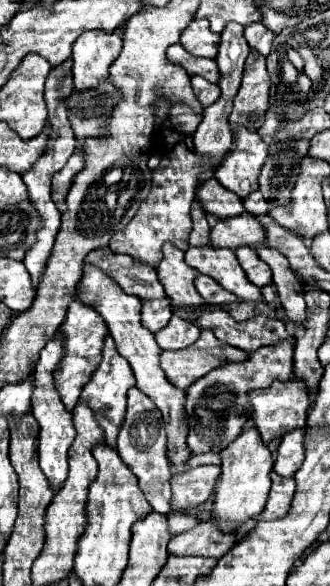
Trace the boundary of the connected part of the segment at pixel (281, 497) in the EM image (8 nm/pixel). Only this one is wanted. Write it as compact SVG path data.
M271 473L271 493L267 499L267 505L263 509L263 513L259 515L259 519L263 521L273 521L273 519L281 519L289 513L289 505L293 501L293 493L295 493L295 479L293 477L281 477L279 473Z

